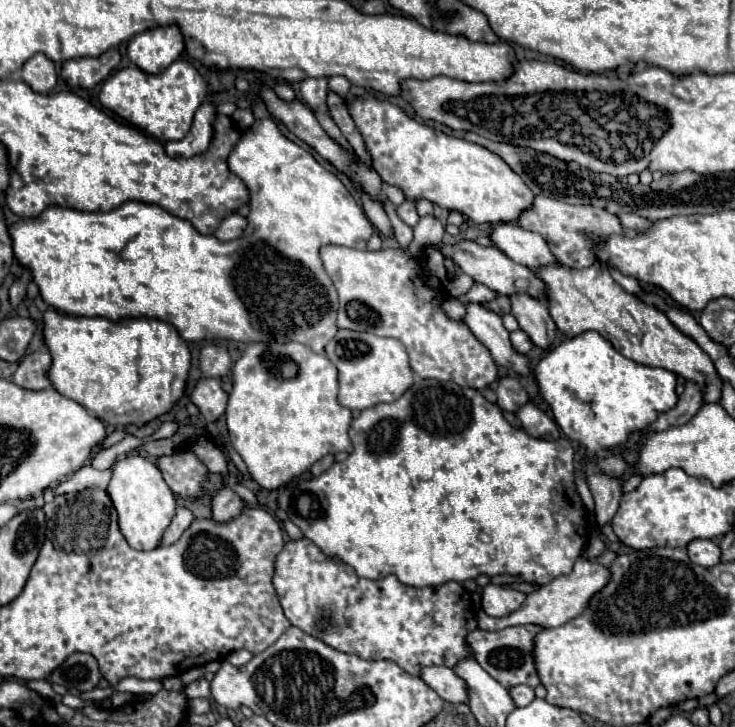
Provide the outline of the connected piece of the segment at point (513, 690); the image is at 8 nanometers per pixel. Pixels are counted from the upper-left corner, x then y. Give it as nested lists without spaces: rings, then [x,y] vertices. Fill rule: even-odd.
[[[516,685],[510,687],[510,697],[516,707],[526,707],[534,699],[534,689],[528,685]]]

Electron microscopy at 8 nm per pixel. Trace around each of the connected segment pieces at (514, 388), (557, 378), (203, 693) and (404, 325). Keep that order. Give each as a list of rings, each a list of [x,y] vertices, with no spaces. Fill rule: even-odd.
[[[502,377],[496,385],[496,395],[498,395],[498,407],[510,413],[514,413],[524,403],[528,403],[528,393],[514,377]]]
[[[586,331],[552,347],[534,367],[534,381],[564,435],[580,441],[588,453],[628,443],[634,433],[646,429],[678,401],[674,391],[676,375],[672,371],[626,359],[596,331]]]
[[[200,679],[200,681],[194,681],[190,685],[186,685],[182,689],[182,693],[186,695],[186,699],[194,699],[194,697],[210,697],[210,683]]]
[[[428,215],[425,217],[421,217],[419,222],[413,228],[414,241],[412,241],[412,245],[408,247],[408,251],[402,251],[402,249],[380,249],[380,251],[360,251],[360,249],[352,249],[352,247],[338,247],[338,245],[324,245],[324,247],[320,249],[320,257],[322,257],[322,261],[324,261],[326,273],[330,275],[332,283],[334,283],[334,287],[336,287],[336,291],[338,291],[338,299],[340,299],[340,305],[338,305],[338,319],[336,319],[336,323],[338,323],[338,327],[340,327],[340,329],[352,329],[352,331],[366,331],[366,333],[374,333],[374,335],[380,335],[380,337],[394,337],[394,339],[400,339],[400,341],[404,343],[406,351],[408,351],[408,357],[410,357],[410,367],[412,367],[412,371],[414,371],[414,373],[418,373],[420,377],[424,377],[424,379],[438,379],[438,381],[454,381],[454,383],[458,383],[458,385],[462,385],[462,387],[472,387],[472,389],[478,389],[478,391],[482,391],[484,387],[490,387],[490,385],[492,385],[492,383],[496,381],[496,363],[492,361],[492,357],[490,357],[490,351],[488,351],[488,349],[486,349],[486,347],[484,347],[484,345],[482,345],[482,343],[480,343],[480,341],[478,341],[478,339],[476,339],[476,337],[474,337],[474,335],[470,333],[470,329],[466,327],[466,323],[464,323],[464,321],[460,321],[460,323],[458,323],[458,321],[450,321],[450,319],[448,319],[448,317],[446,317],[446,315],[442,313],[440,305],[444,303],[444,299],[446,299],[446,297],[444,297],[444,293],[442,293],[440,289],[430,289],[430,287],[426,287],[426,285],[424,285],[422,281],[416,281],[416,283],[414,283],[414,275],[416,275],[416,277],[420,275],[420,263],[418,263],[418,257],[420,257],[420,251],[422,251],[422,247],[441,243],[445,233],[446,233],[445,226],[444,225],[442,226],[441,223],[438,225],[438,219],[437,224],[435,225],[435,217],[432,215]]]

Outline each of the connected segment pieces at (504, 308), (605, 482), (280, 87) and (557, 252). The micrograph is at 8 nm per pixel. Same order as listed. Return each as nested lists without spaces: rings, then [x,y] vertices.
[[[498,297],[498,299],[494,299],[494,301],[490,301],[490,303],[486,303],[492,311],[496,311],[498,315],[504,315],[504,313],[510,313],[510,301],[508,301],[508,297]]]
[[[588,459],[586,463],[586,483],[590,487],[590,493],[594,497],[596,505],[596,523],[598,527],[604,527],[612,521],[620,499],[622,499],[622,481],[616,477],[608,477],[600,473],[598,465]]]
[[[276,83],[274,93],[276,93],[282,101],[288,101],[288,103],[296,101],[296,95],[294,95],[294,91],[292,91],[292,87],[290,87],[288,83]]]
[[[534,197],[530,209],[522,211],[518,217],[518,225],[522,229],[534,231],[544,237],[554,257],[568,267],[584,269],[594,263],[594,239],[606,239],[612,233],[622,233],[622,225],[616,215],[606,213],[606,209],[598,209],[594,205],[568,205],[550,197]]]

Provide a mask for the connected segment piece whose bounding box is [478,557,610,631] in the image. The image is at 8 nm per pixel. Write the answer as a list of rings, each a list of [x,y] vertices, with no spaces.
[[[580,557],[574,563],[572,573],[562,575],[562,577],[556,577],[548,585],[540,585],[534,593],[530,593],[526,597],[526,601],[520,605],[518,611],[510,613],[510,617],[490,617],[484,611],[480,611],[478,613],[478,627],[480,629],[488,629],[488,631],[498,631],[498,629],[512,627],[512,625],[538,625],[542,629],[560,627],[560,625],[568,623],[570,619],[578,617],[586,609],[590,597],[598,589],[602,589],[608,579],[610,579],[610,571],[606,567],[602,567],[600,563],[592,563],[592,561]]]

